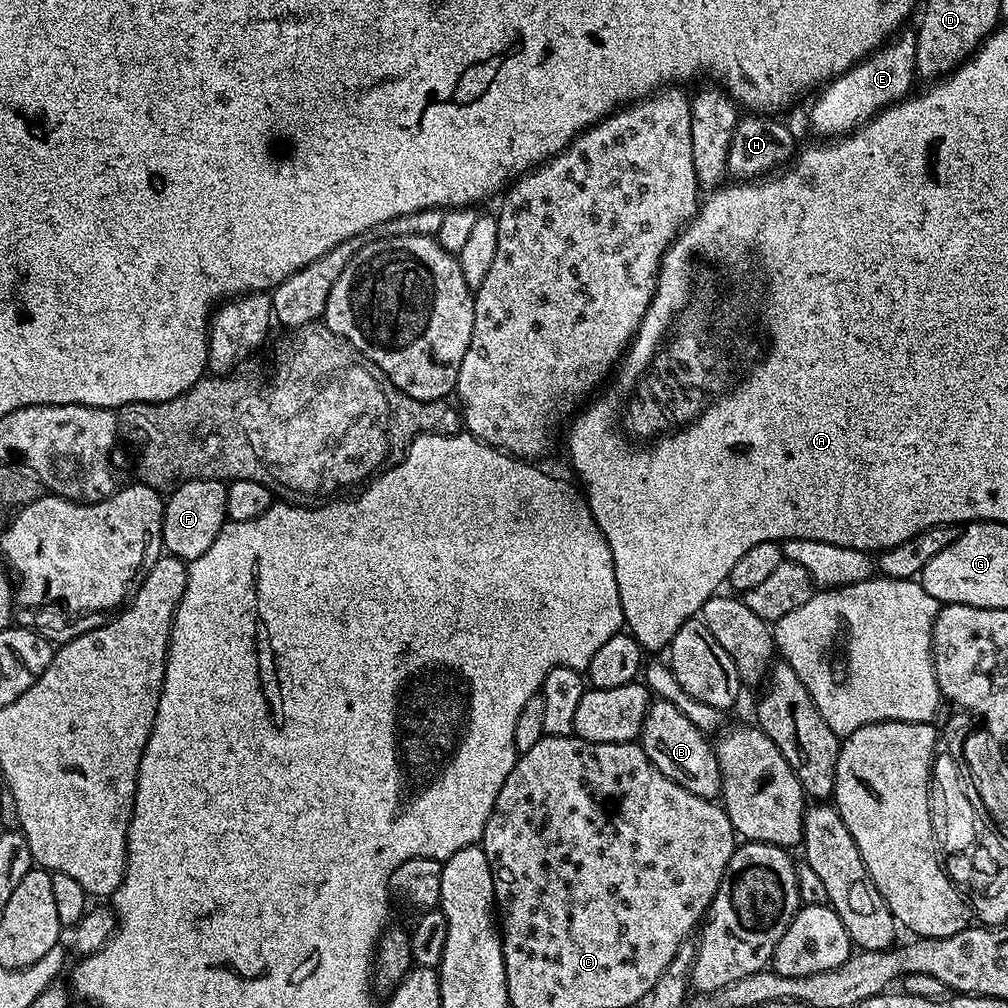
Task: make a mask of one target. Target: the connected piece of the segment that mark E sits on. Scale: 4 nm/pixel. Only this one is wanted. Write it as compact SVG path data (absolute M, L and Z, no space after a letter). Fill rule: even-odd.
M904 30L891 37L883 48L871 52L848 72L827 81L824 93L812 104L808 120L820 138L847 136L891 104L898 104L913 91L916 75L916 34ZM828 88L828 89L827 89ZM912 88L912 89L911 89Z

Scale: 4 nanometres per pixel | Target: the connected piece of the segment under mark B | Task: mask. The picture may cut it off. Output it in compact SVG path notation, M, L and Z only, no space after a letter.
M656 698L649 703L638 743L646 758L650 758L666 778L678 782L678 786L690 790L690 794L710 801L720 796L720 767L713 741L670 701Z

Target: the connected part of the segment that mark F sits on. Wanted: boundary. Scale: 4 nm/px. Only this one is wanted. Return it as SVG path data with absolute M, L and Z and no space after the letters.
M185 480L171 489L164 501L162 522L163 551L169 556L179 556L185 562L196 560L210 550L214 538L228 520L226 514L226 490L228 484L222 480Z

